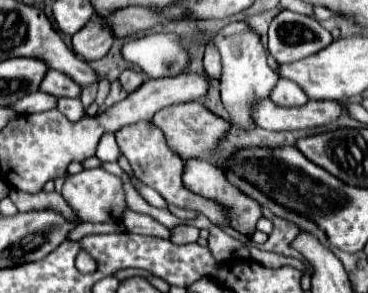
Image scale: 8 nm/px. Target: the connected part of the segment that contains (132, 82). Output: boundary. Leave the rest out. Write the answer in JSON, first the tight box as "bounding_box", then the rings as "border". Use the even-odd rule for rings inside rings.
{"bounding_box":[119,70,143,92],"border":[[[125,70],[121,76],[119,76],[119,80],[121,80],[121,84],[123,84],[123,88],[127,90],[127,92],[133,92],[133,90],[137,90],[141,84],[143,84],[143,74],[139,72],[139,70]]]}

